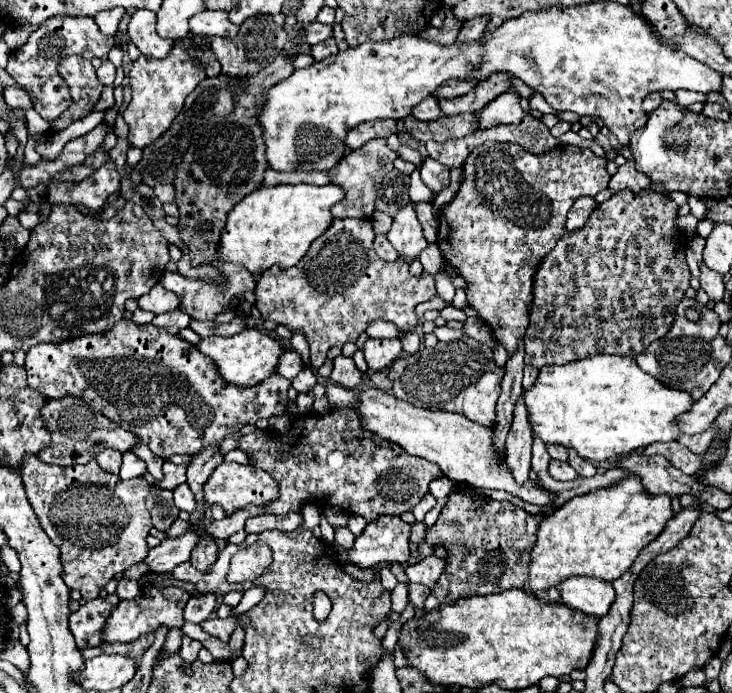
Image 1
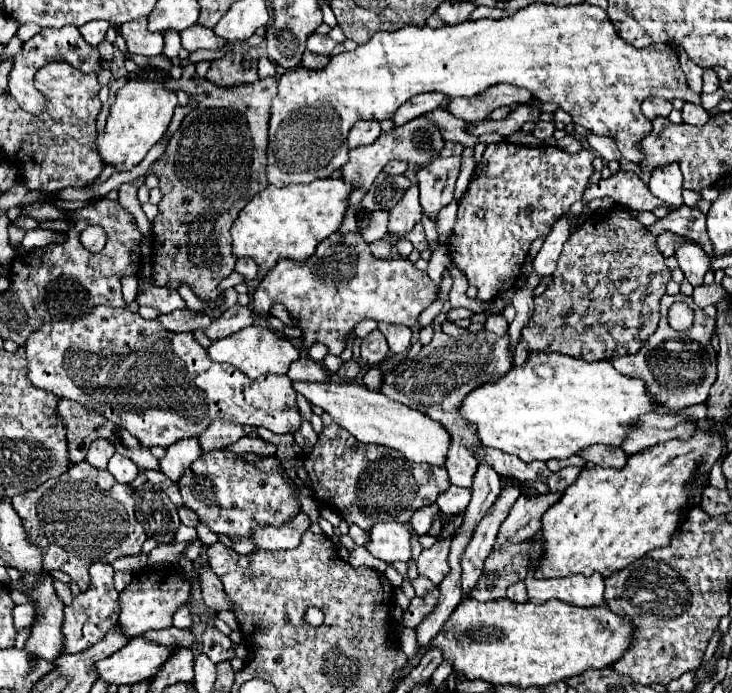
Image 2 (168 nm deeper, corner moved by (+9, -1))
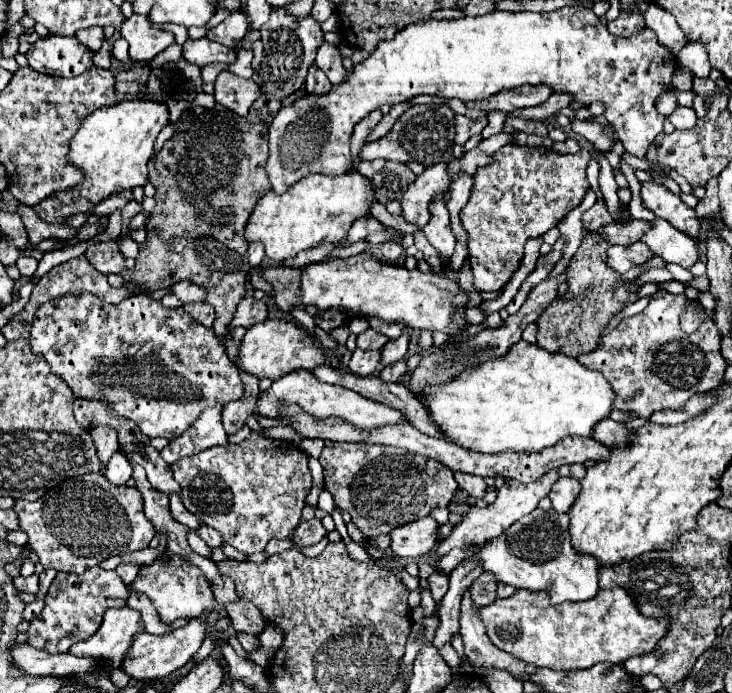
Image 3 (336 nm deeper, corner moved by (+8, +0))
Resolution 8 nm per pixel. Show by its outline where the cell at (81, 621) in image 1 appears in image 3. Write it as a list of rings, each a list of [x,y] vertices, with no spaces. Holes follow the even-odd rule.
[[[100,567],[86,569],[84,573],[58,573],[46,593],[46,605],[38,617],[30,621],[28,643],[38,649],[48,649],[52,653],[64,653],[74,643],[86,641],[96,633],[104,611],[108,607],[124,605],[128,599],[128,587],[114,571],[104,571]]]

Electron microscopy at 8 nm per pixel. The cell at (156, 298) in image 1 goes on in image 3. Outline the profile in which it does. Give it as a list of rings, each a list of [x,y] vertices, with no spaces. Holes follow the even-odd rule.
[[[180,281],[172,285],[170,293],[178,295],[182,303],[192,303],[192,301],[204,301],[206,299],[206,289],[200,285],[194,285],[192,281]]]

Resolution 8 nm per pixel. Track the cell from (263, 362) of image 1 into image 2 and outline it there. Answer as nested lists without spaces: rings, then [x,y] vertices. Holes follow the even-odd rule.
[[[247,326],[227,338],[213,340],[207,348],[207,354],[215,362],[227,362],[233,364],[237,370],[247,374],[251,380],[263,376],[263,374],[287,374],[287,366],[299,358],[299,350],[285,338],[281,338],[277,332],[265,326]]]

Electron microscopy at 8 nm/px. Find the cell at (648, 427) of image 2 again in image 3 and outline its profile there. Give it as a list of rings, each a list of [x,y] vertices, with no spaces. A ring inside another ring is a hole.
[[[602,419],[594,429],[592,429],[592,437],[596,441],[600,441],[606,447],[624,447],[628,445],[628,439],[632,437],[632,431],[628,431],[622,423],[612,421],[612,419]]]

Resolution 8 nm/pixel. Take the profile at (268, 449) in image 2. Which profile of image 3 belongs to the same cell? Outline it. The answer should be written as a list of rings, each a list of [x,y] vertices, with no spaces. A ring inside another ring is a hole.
[[[222,405],[206,407],[200,417],[176,439],[172,439],[162,451],[162,459],[172,465],[180,457],[196,455],[208,447],[228,443],[228,435],[222,427]]]

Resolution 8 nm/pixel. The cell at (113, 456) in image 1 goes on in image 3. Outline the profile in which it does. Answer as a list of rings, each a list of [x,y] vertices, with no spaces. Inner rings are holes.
[[[100,425],[96,429],[90,431],[92,433],[92,439],[94,439],[94,445],[98,449],[98,457],[100,461],[108,461],[116,451],[118,451],[118,439],[116,439],[116,431],[108,425]]]

